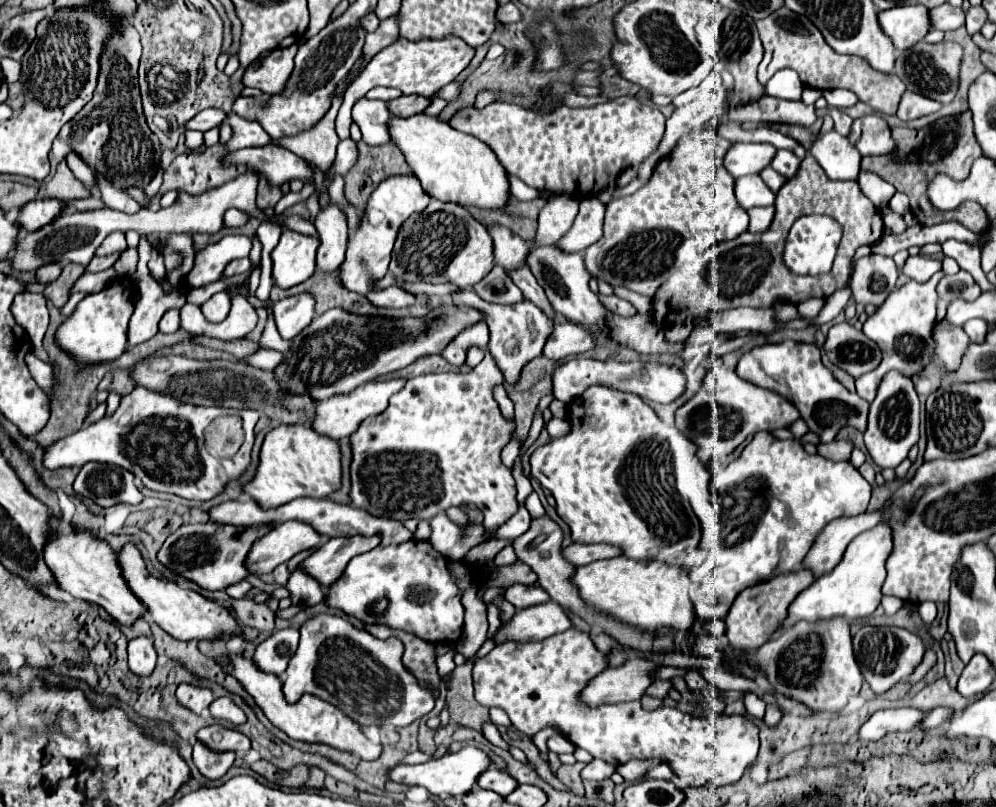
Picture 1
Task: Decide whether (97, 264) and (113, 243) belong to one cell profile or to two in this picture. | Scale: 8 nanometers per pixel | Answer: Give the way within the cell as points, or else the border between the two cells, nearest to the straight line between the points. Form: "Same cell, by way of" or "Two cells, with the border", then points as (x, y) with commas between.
Two cells, with the border (96, 255), (100, 257), (105, 257), (108, 255), (113, 255), (115, 252), (123, 251)

